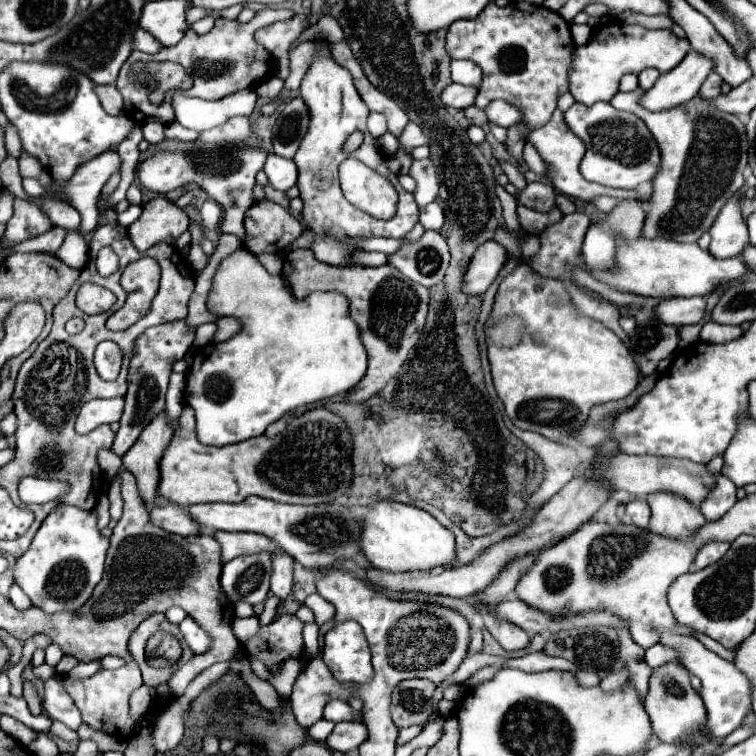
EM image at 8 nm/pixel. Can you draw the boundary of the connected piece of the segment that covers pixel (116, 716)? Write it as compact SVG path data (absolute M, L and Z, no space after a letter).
M128 661L124 667L114 669L114 671L98 671L96 675L84 679L82 683L74 683L74 685L70 685L68 677L60 677L60 675L56 675L56 677L62 681L64 689L74 699L76 707L82 713L82 721L86 725L90 725L92 729L110 733L110 735L124 737L124 739L134 735L134 727L137 726L137 723L134 723L128 715L128 697L132 695L134 689L138 689L142 685L142 675L134 661Z

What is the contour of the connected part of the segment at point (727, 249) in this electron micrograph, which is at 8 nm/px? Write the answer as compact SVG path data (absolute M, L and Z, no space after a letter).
M740 193L728 205L722 207L714 225L710 227L712 243L710 243L708 251L710 251L710 255L714 255L718 259L736 257L748 245L748 229L746 229L744 217L740 213L738 199L740 199Z

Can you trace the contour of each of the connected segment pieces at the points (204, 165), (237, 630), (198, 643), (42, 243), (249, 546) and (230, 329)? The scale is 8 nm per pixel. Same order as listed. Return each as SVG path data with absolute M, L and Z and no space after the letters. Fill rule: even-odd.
M218 145L216 149L194 149L194 151L158 151L156 155L142 161L136 169L138 181L144 189L166 195L168 191L196 185L204 189L222 209L222 225L220 233L234 233L240 241L244 241L244 213L254 203L254 177L264 167L268 151L264 147L248 147L248 145Z
M254 615L254 617L248 617L248 619L236 617L236 619L232 621L230 629L234 631L234 637L236 637L240 643L244 643L246 639L254 637L254 633L258 633L260 623L258 623L258 617L256 617L256 615Z
M186 617L180 623L180 633L182 633L182 639L186 641L186 645L194 653L206 653L210 649L210 635L206 635L206 631L202 631L202 627L198 627L198 623L194 623L194 619Z
M54 226L50 231L16 245L12 251L54 254L62 245L67 233L67 229Z
M214 531L214 539L218 539L222 547L222 563L228 563L240 555L252 555L258 551L268 551L274 555L278 547L274 541L260 533L228 533L228 531Z
M220 317L216 325L218 325L218 331L216 331L216 335L214 335L214 341L216 341L216 343L234 337L236 331L242 329L242 323L240 323L238 319L234 319L234 317Z

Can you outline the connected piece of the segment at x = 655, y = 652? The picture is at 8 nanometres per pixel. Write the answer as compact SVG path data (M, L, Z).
M654 645L650 649L646 649L646 663L656 669L668 661L678 661L678 655L672 649L666 649L664 645Z

